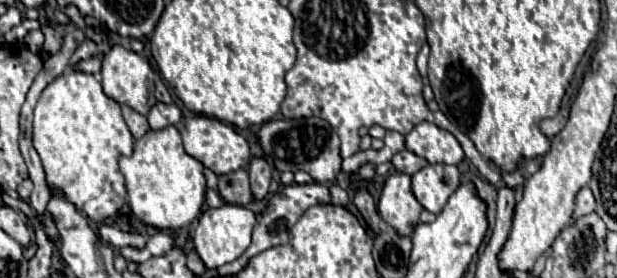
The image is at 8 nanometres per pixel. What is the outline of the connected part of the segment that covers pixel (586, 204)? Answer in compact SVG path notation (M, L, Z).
M583 186L583 188L579 190L579 194L577 194L577 198L575 198L575 210L573 210L571 220L577 222L581 216L591 214L593 210L595 210L595 198L593 198L593 192L591 192L587 186Z

